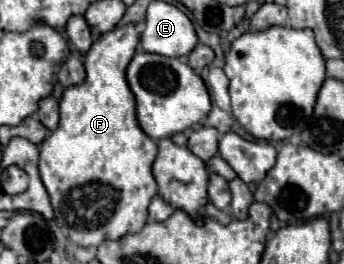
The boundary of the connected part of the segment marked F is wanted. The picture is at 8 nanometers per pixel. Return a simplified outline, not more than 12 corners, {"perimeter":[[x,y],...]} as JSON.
{"perimeter":[[133,24],[85,54],[39,172],[77,246],[139,232],[157,144],[125,68]]}

